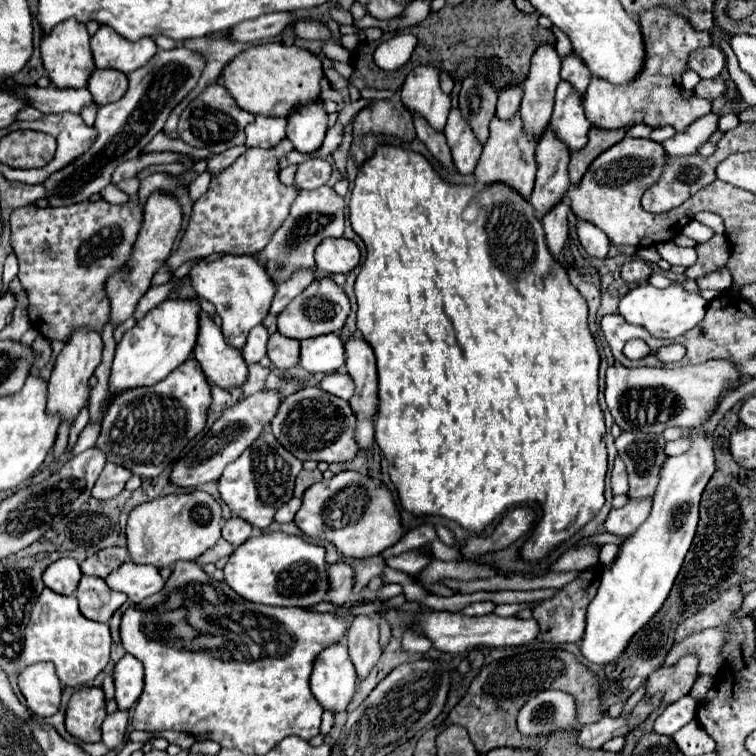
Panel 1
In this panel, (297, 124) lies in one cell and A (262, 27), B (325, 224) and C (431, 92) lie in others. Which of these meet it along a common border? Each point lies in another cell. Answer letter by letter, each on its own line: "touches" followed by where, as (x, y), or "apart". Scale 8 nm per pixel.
A: apart
B: apart
C: apart

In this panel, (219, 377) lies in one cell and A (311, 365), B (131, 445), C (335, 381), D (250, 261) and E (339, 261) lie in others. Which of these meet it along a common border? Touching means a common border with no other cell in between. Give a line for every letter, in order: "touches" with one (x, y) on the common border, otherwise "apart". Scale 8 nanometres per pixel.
A: apart
B: touches (201, 369)
C: apart
D: touches (227, 342)
E: apart

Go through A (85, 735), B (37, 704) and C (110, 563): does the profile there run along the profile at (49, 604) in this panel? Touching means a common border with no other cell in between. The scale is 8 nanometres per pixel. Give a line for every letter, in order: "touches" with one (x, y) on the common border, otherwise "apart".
A: touches (83, 686)
B: touches (54, 669)
C: apart

